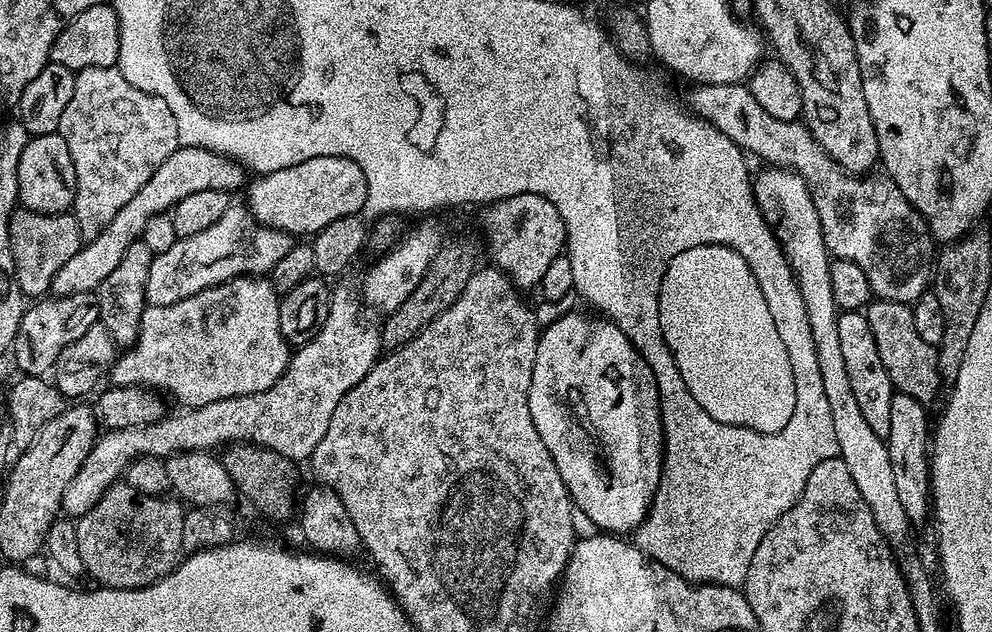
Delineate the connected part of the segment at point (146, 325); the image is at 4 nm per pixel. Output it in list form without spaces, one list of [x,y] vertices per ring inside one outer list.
[[[236,276],[198,294],[190,294],[190,298],[182,298],[182,302],[145,307],[138,338],[117,355],[110,380],[121,388],[150,388],[165,397],[173,396],[180,403],[179,407],[187,410],[222,398],[270,390],[287,370],[289,359],[290,345],[284,339],[280,325],[280,296],[271,279]]]

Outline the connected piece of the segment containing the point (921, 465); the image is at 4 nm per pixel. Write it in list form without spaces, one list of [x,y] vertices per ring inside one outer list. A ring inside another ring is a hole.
[[[896,392],[890,402],[890,434],[886,437],[888,453],[890,454],[890,470],[894,473],[894,487],[898,499],[902,502],[902,510],[906,510],[909,525],[916,526],[930,516],[930,489],[932,486],[932,470],[930,467],[930,424],[928,428],[929,409],[919,404],[910,394]]]

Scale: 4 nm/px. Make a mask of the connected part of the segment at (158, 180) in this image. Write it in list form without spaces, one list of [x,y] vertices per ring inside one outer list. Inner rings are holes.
[[[183,146],[177,148],[174,154],[170,154],[170,158],[166,158],[166,162],[162,162],[162,166],[158,166],[158,170],[154,170],[154,174],[150,174],[150,182],[146,182],[146,186],[142,186],[142,190],[138,190],[138,194],[134,194],[134,198],[130,198],[130,202],[126,202],[126,206],[122,206],[122,210],[118,210],[118,214],[114,214],[114,218],[110,218],[110,222],[97,236],[80,247],[74,254],[74,258],[70,258],[70,262],[64,263],[62,270],[58,270],[58,274],[54,274],[54,282],[50,289],[51,295],[69,296],[75,292],[96,292],[100,283],[117,268],[118,262],[122,262],[122,254],[126,254],[126,250],[132,243],[143,237],[146,222],[150,222],[150,218],[171,213],[173,204],[182,202],[182,198],[186,198],[198,190],[222,190],[232,194],[235,193],[235,188],[243,189],[246,184],[243,171],[245,172],[245,169],[237,161],[222,156],[218,152],[212,152],[208,148],[186,148]]]

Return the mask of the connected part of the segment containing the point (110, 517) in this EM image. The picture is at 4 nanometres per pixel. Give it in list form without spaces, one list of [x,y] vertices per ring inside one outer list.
[[[117,482],[94,506],[94,510],[75,521],[78,534],[78,554],[82,554],[85,573],[105,588],[145,588],[156,584],[175,570],[182,559],[182,522],[185,505],[171,495],[151,496],[134,490],[126,482]]]

